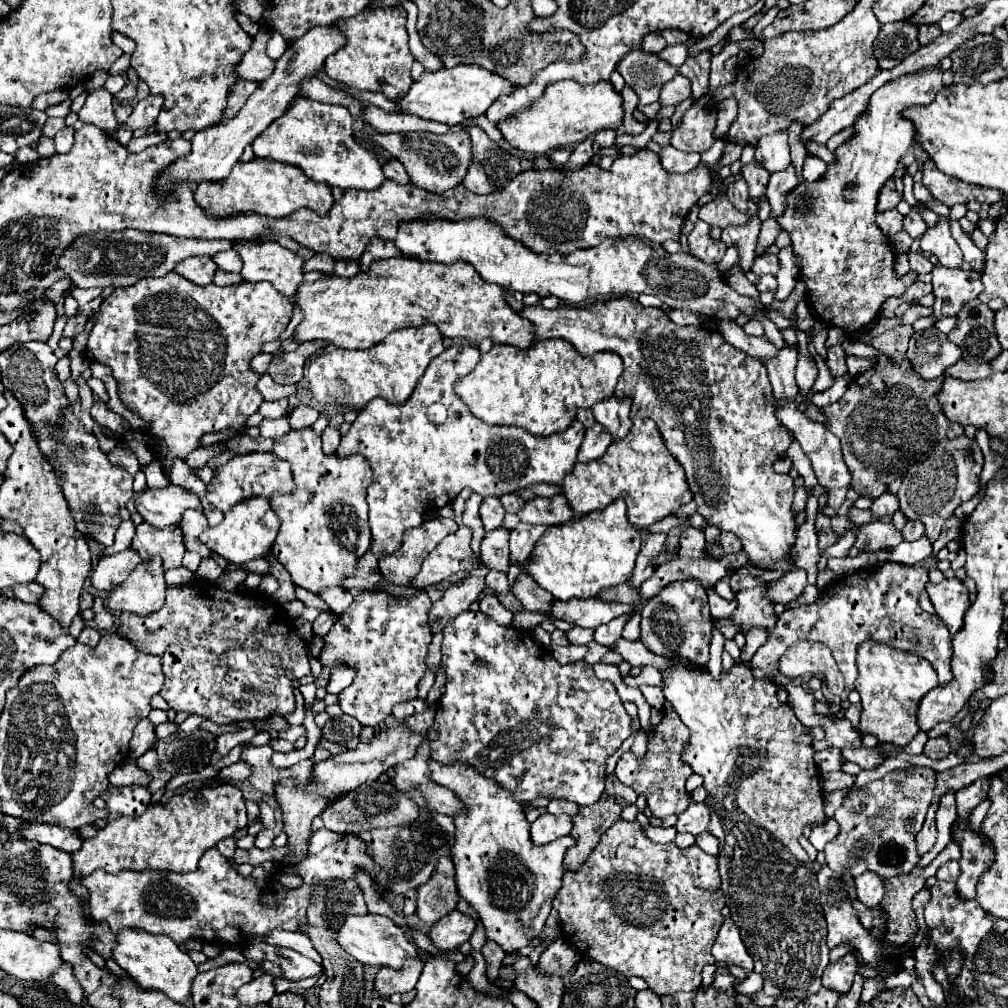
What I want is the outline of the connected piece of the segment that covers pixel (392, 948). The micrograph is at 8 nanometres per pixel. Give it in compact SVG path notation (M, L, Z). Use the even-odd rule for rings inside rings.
M380 914L348 916L346 922L340 926L338 942L358 962L362 962L366 966L374 966L374 968L390 966L390 968L398 970L404 966L406 958L420 958L414 940L398 924L394 924L394 920L390 920L388 916L380 916Z

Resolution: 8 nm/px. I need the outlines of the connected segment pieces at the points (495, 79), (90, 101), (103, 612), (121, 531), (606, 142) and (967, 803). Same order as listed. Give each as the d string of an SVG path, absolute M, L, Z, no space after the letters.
M456 66L442 68L436 74L424 72L420 80L416 80L410 92L398 102L402 112L414 114L426 120L436 120L444 124L460 124L466 118L482 116L486 110L498 100L502 94L512 94L518 86L500 74L490 70L482 70L482 66Z
M104 86L88 94L86 104L78 112L78 116L82 122L94 124L104 132L112 132L118 128L118 120L114 118L114 108L112 108L112 94Z
M94 598L94 622L100 630L112 630L114 628L114 616L106 610L106 602L102 598Z
M126 520L126 522L120 524L120 528L116 532L116 542L110 548L106 548L104 554L114 554L114 552L126 550L130 546L132 538L134 538L134 522L132 520Z
M608 128L608 130L600 130L600 132L594 136L594 142L600 144L602 148L610 148L610 146L614 144L614 140L616 140L616 132L614 132L612 128Z
M976 780L974 784L970 784L968 788L962 788L956 792L956 802L958 802L958 820L956 824L962 824L968 820L970 812L982 802L986 800L988 794L988 780Z

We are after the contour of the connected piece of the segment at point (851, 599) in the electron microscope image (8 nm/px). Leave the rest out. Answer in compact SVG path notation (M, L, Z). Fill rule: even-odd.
M928 556L926 560L914 564L914 566L908 566L908 564L900 564L900 562L886 562L882 564L880 568L868 568L868 570L860 570L856 574L850 574L850 576L842 576L838 578L830 588L826 588L822 594L820 594L820 600L814 602L814 604L808 604L808 606L798 606L798 608L792 608L792 610L786 610L778 616L778 624L774 628L774 632L768 636L766 644L758 648L758 652L754 654L752 662L750 662L750 668L752 668L752 674L754 678L762 678L762 680L770 680L774 682L776 686L784 688L786 682L786 676L780 674L778 670L778 662L780 662L780 656L796 642L800 640L808 640L808 642L822 642L826 644L844 678L846 678L846 690L844 694L852 692L854 690L854 680L856 680L856 652L858 652L858 646L862 642L882 642L882 644L888 644L892 648L898 648L902 652L910 652L910 654L918 654L920 658L928 660L932 664L932 668L938 672L938 680L940 684L946 684L952 680L952 670L950 670L950 660L952 660L952 636L950 632L946 630L946 626L942 626L940 618L934 616L934 614L928 614L928 612L922 612L920 604L918 604L918 596L920 592L926 588L928 584L928 570L930 568L936 568L938 566L938 558L934 556Z

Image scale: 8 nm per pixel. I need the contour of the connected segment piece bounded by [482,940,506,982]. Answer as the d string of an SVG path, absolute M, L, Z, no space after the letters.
M486 940L484 948L482 948L482 954L484 954L486 962L488 962L486 974L488 974L488 978L494 982L494 980L498 978L498 970L500 970L500 966L502 966L502 960L506 958L506 952L504 952L496 942Z

